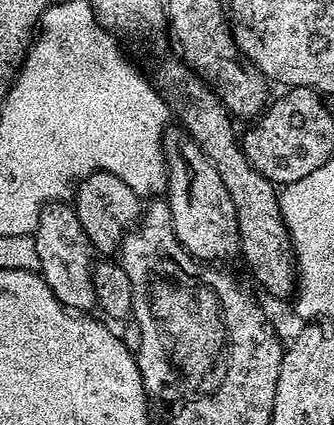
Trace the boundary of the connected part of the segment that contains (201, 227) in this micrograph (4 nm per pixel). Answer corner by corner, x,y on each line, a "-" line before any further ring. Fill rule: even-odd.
184,128
166,129
163,147
165,165
169,168
167,204
173,233
179,243
189,252
190,257
201,263
221,263
217,261
229,261
233,256
236,258
241,252
241,240
235,203
231,203
231,195
227,187
223,187
219,171
215,171
211,159
203,155
197,140
186,133

